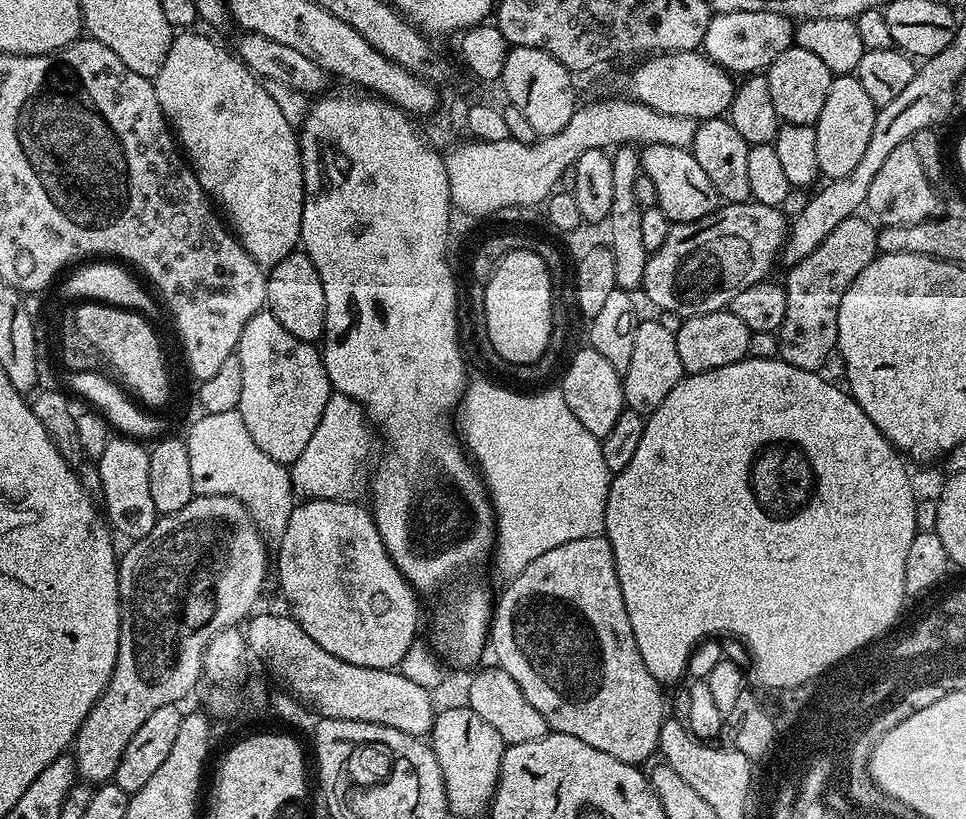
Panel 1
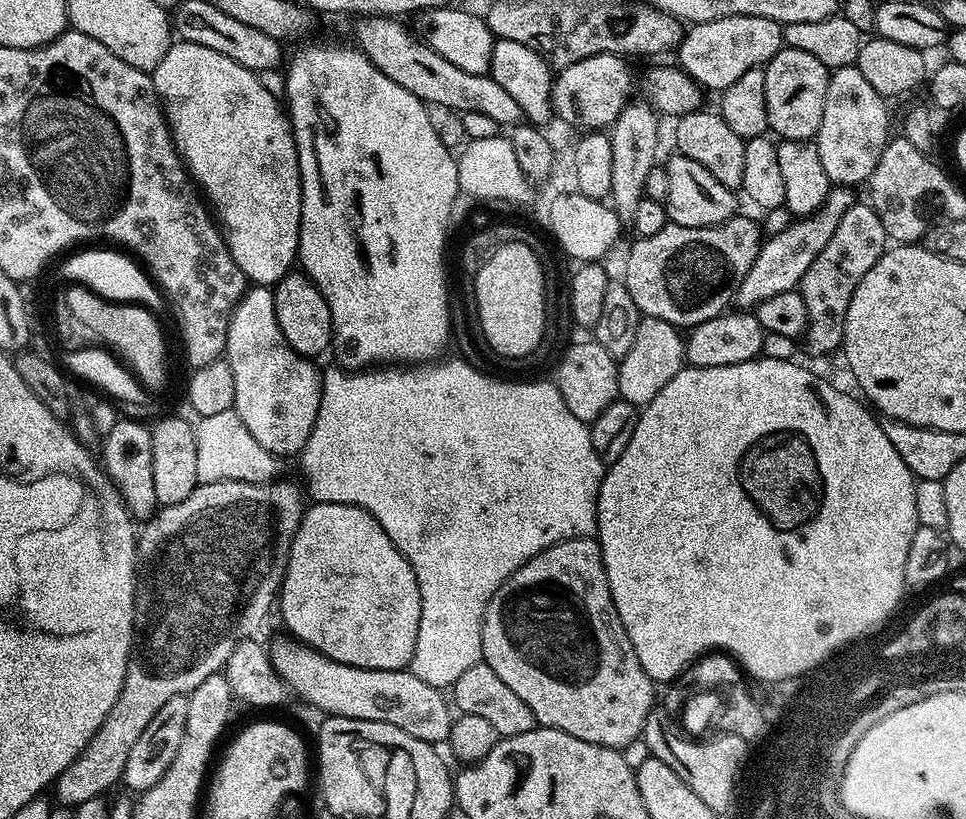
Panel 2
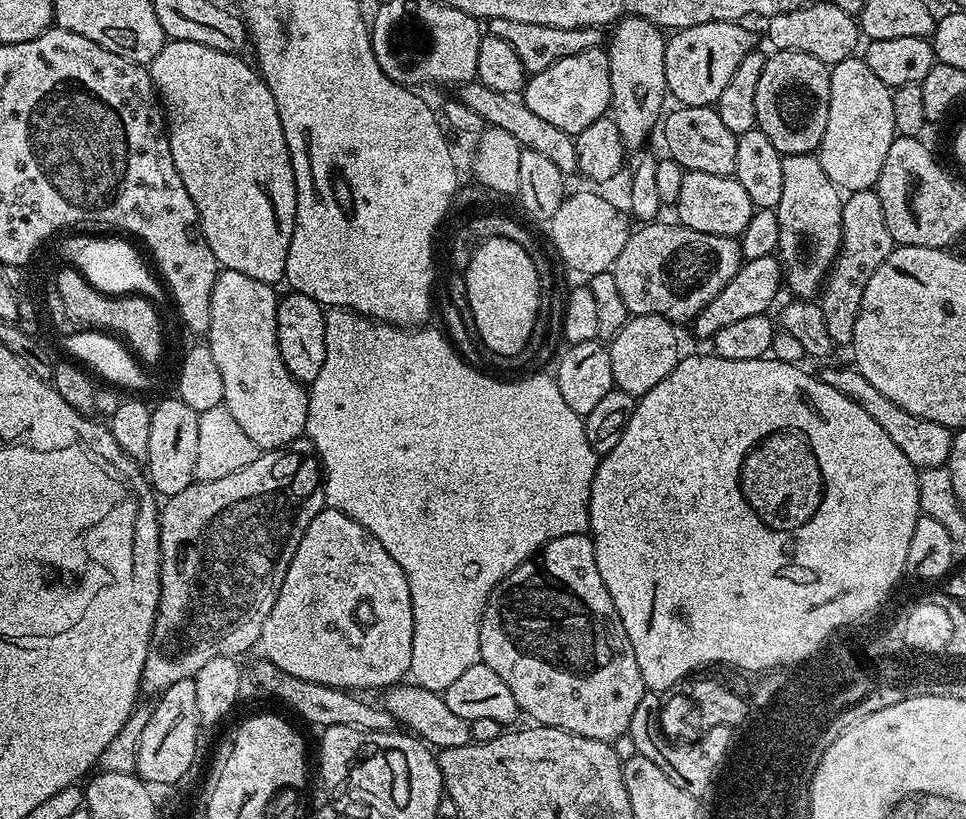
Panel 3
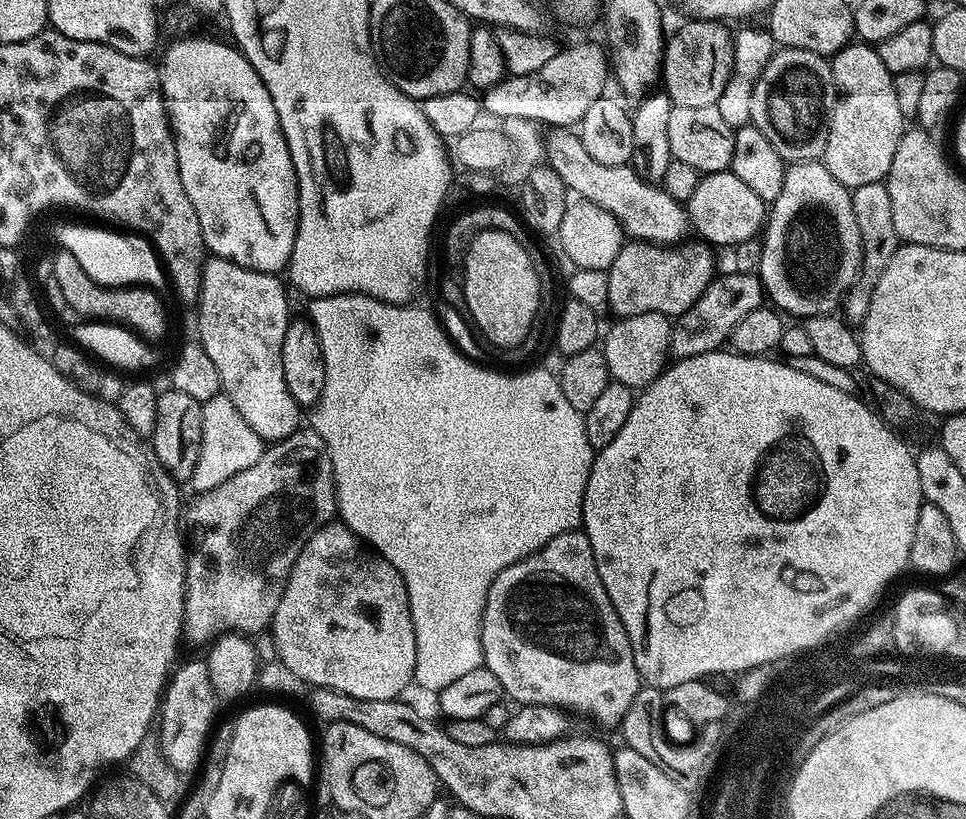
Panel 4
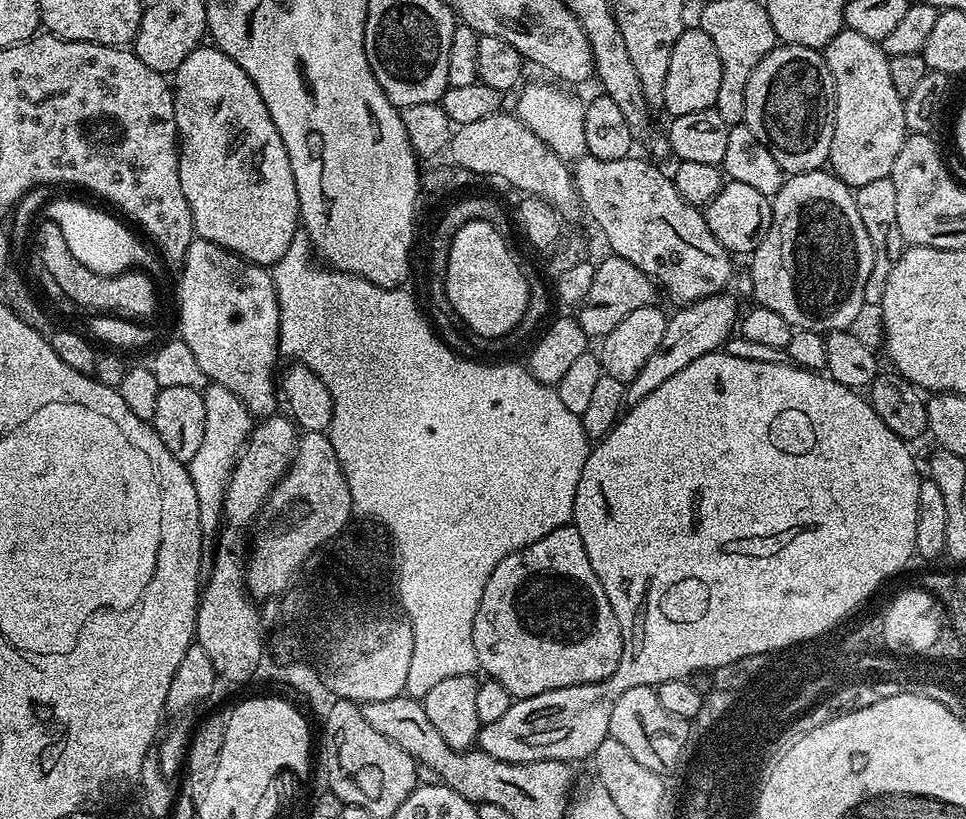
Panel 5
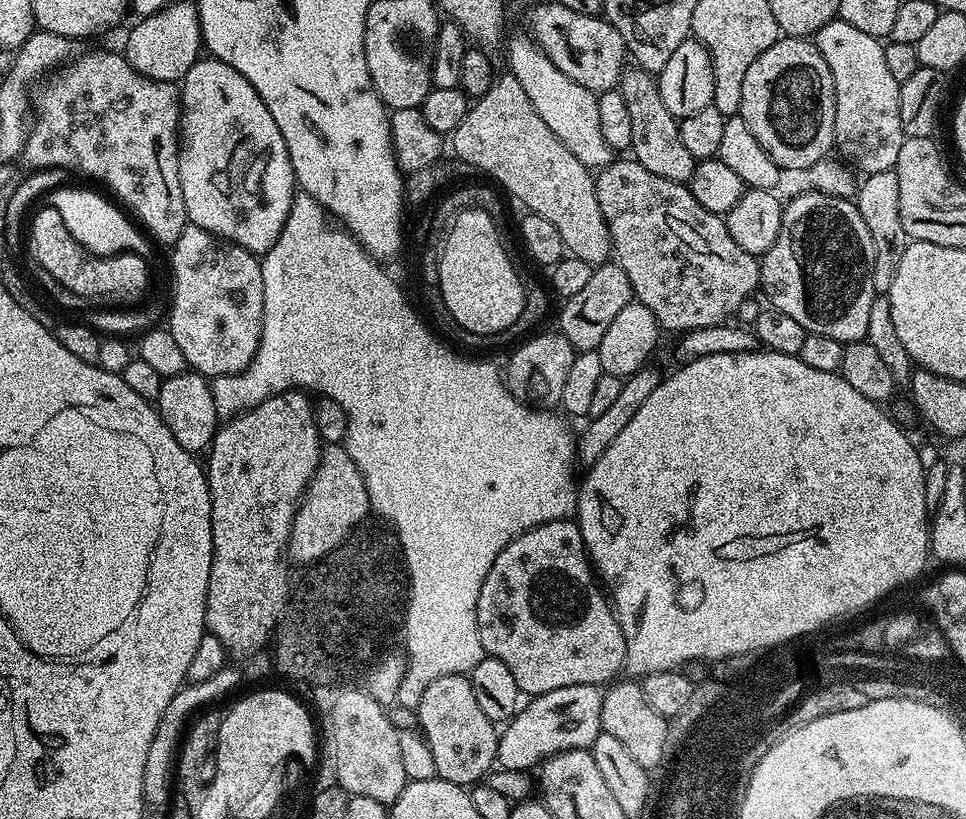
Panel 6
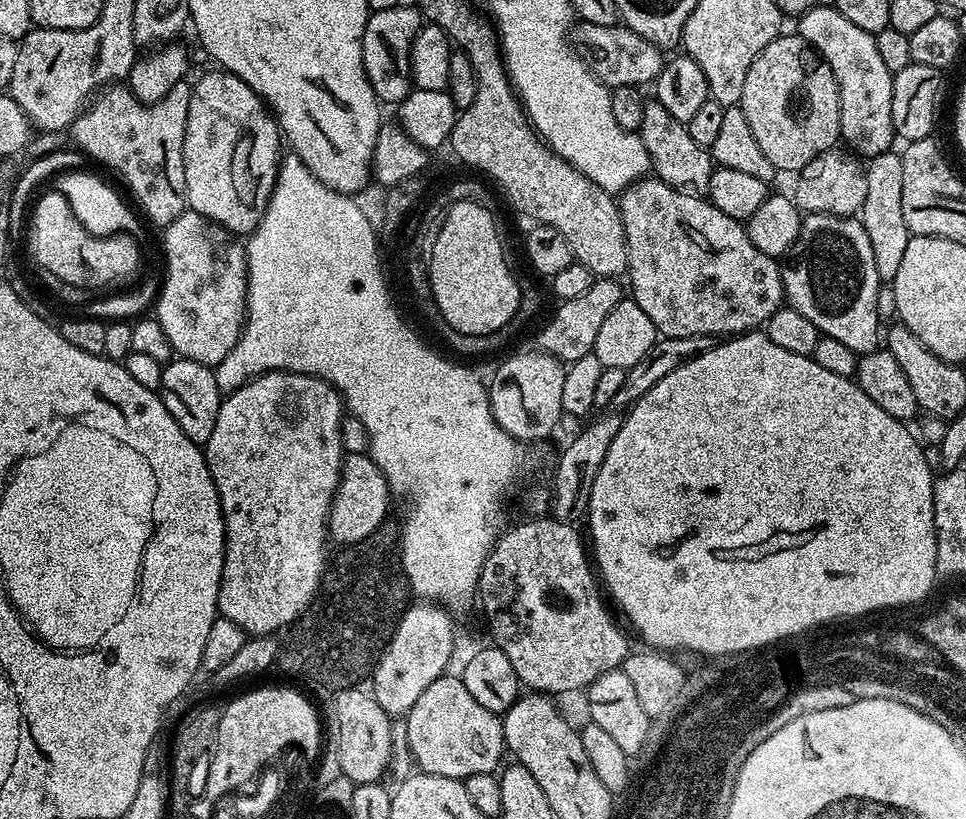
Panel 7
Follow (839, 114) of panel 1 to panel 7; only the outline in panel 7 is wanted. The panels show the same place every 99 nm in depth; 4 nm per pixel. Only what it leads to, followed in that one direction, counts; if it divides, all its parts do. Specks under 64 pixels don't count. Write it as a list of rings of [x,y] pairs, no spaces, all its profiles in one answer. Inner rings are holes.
[[[835,6],[815,8],[804,12],[798,18],[798,34],[816,53],[830,66],[840,91],[840,140],[857,157],[871,158],[889,151],[893,147],[892,140],[897,139],[892,117],[892,77],[893,72],[886,70],[882,58],[878,55],[876,37],[873,33],[854,26]]]

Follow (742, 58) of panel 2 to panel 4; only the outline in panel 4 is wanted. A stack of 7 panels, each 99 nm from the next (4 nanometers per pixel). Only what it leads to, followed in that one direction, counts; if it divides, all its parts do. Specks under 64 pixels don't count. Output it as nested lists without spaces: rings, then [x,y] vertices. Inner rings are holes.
[[[692,18],[687,22],[667,37],[662,88],[675,106],[710,106],[722,94],[732,73],[732,32],[727,23],[718,20]]]

